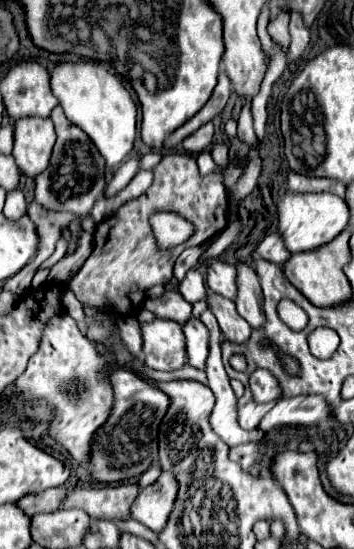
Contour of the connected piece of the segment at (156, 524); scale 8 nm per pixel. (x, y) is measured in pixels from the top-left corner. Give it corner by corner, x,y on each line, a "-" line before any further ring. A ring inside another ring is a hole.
163,472
159,480
143,488
131,506
131,518
145,524
153,532
161,532
167,524
169,512
177,496
177,482
173,474

